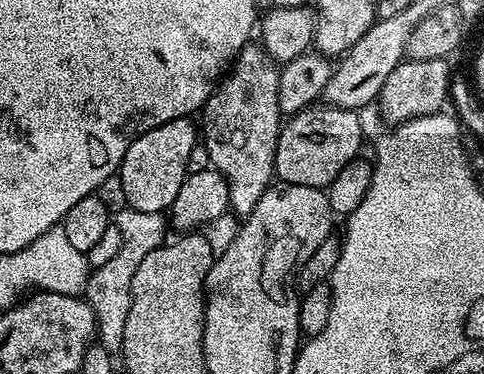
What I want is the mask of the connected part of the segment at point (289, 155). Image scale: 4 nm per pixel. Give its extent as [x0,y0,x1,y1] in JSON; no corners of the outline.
[274,103,364,189]

